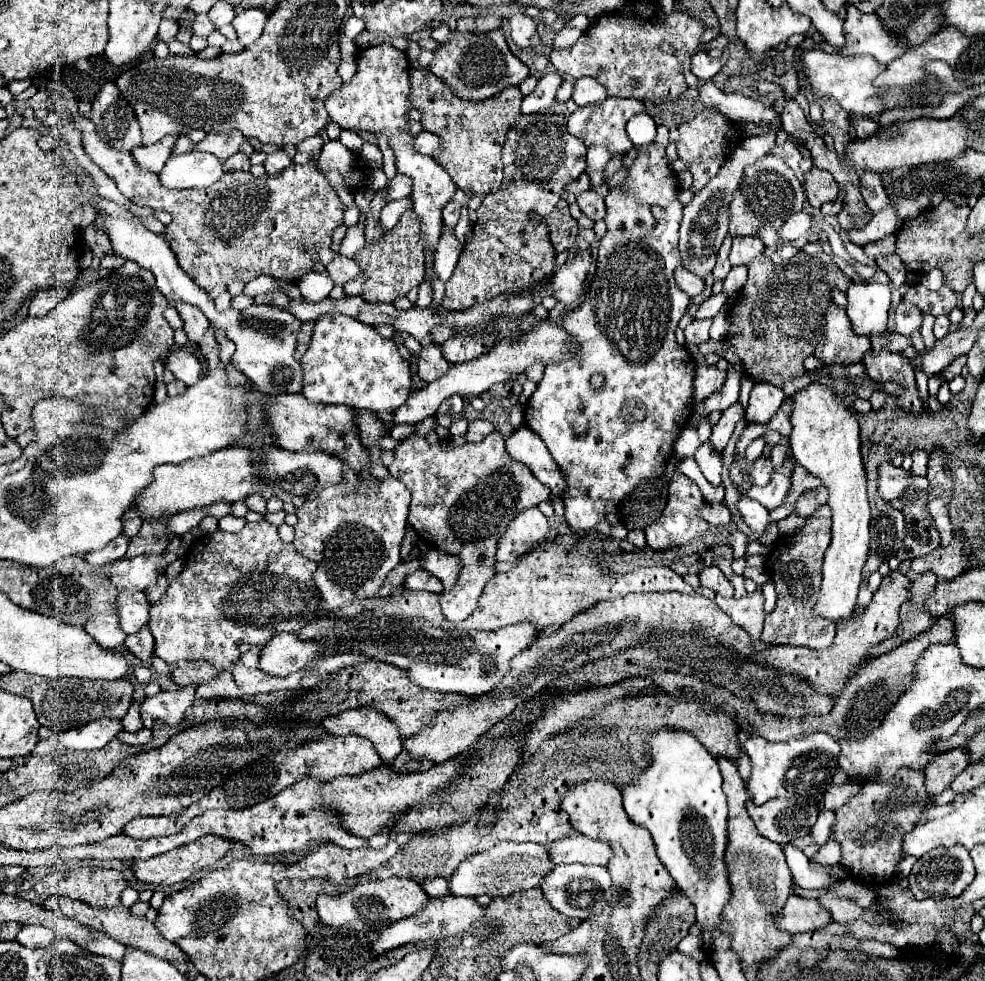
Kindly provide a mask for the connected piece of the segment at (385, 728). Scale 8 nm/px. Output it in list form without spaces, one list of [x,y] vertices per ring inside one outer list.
[[[357,707],[341,711],[339,715],[327,717],[323,725],[333,735],[367,737],[375,745],[385,765],[391,765],[391,761],[403,749],[403,737],[397,725],[389,717],[385,719],[385,715],[379,713],[375,707]]]

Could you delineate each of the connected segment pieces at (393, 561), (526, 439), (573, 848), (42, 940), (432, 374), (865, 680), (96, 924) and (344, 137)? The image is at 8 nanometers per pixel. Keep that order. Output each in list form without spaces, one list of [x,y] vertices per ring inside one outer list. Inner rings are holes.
[[[395,477],[377,479],[377,487],[379,491],[373,491],[363,481],[357,483],[357,489],[347,487],[347,483],[329,485],[313,501],[297,509],[299,523],[295,527],[293,543],[303,557],[313,559],[319,565],[313,579],[321,591],[321,607],[325,609],[341,609],[355,601],[363,601],[377,595],[387,573],[399,563],[399,549],[407,529],[411,495],[409,489]]]
[[[523,425],[521,429],[513,431],[505,439],[505,445],[507,445],[507,453],[513,459],[525,463],[531,469],[531,473],[551,489],[553,495],[559,495],[561,489],[565,489],[561,469],[549,455],[549,451],[547,451],[545,443],[539,439],[539,435],[535,435],[529,427]]]
[[[573,833],[559,843],[549,843],[549,853],[553,863],[583,863],[583,865],[607,865],[613,851],[607,843],[595,841],[581,833]]]
[[[23,925],[21,931],[17,933],[17,941],[31,949],[47,947],[55,937],[57,937],[55,931],[49,927],[43,927],[43,925]]]
[[[437,345],[423,347],[423,351],[417,359],[417,373],[425,383],[443,377],[447,373],[447,369],[449,369],[449,363],[443,359],[441,349]]]
[[[939,617],[937,623],[917,635],[913,641],[905,641],[903,645],[899,645],[897,649],[873,657],[865,663],[865,667],[861,667],[861,671],[857,671],[857,675],[853,675],[853,679],[849,679],[849,683],[845,683],[845,689],[841,693],[841,697],[835,701],[835,707],[829,713],[827,719],[827,733],[835,739],[863,739],[871,729],[877,727],[875,723],[881,721],[885,717],[887,711],[891,711],[891,707],[897,703],[897,697],[901,697],[911,683],[915,681],[915,665],[917,659],[921,657],[921,653],[931,645],[931,643],[953,643],[955,641],[955,633],[953,633],[953,619],[951,617]]]
[[[63,903],[61,905],[63,909],[63,915],[65,917],[71,917],[75,921],[79,921],[81,925],[85,927],[91,927],[91,929],[99,929],[107,935],[111,935],[115,941],[127,945],[127,947],[137,947],[145,953],[151,953],[151,955],[157,955],[159,959],[165,959],[169,963],[189,963],[189,955],[183,953],[175,943],[163,939],[157,931],[157,927],[147,919],[147,917],[137,917],[133,915],[127,907],[123,905],[117,905],[117,907],[111,907],[111,909],[95,909],[95,907],[89,907],[85,903]]]
[[[341,129],[339,141],[341,141],[345,147],[349,147],[351,151],[355,151],[355,153],[359,153],[361,147],[363,147],[363,139],[361,139],[355,131],[349,131],[349,129]]]

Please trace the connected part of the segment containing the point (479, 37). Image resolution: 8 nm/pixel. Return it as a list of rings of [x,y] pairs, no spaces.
[[[495,29],[489,33],[451,31],[449,41],[439,47],[429,69],[441,79],[445,79],[455,91],[455,95],[459,95],[461,99],[471,99],[471,101],[489,99],[509,85],[519,85],[529,75],[527,65],[523,65],[509,51],[501,29]]]

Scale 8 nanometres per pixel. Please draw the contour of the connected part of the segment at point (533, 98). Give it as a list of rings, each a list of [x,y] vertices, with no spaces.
[[[547,73],[537,81],[535,91],[531,91],[527,97],[523,97],[523,105],[521,105],[521,113],[529,115],[529,113],[545,113],[551,103],[555,101],[555,91],[559,89],[559,85],[563,83],[561,75],[557,73]]]

